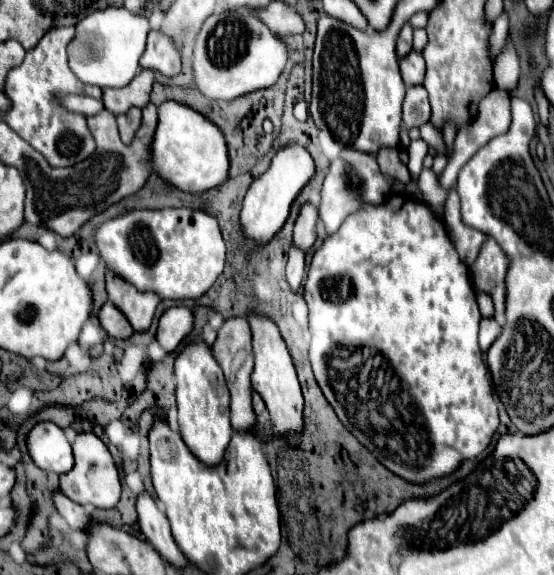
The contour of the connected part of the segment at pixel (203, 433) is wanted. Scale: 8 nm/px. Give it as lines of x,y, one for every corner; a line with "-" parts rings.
206,344
186,346
174,364
176,372
176,400
178,400
178,424
180,436
188,450
206,466
222,462
226,446
232,438
230,426
230,394
224,382
224,374

